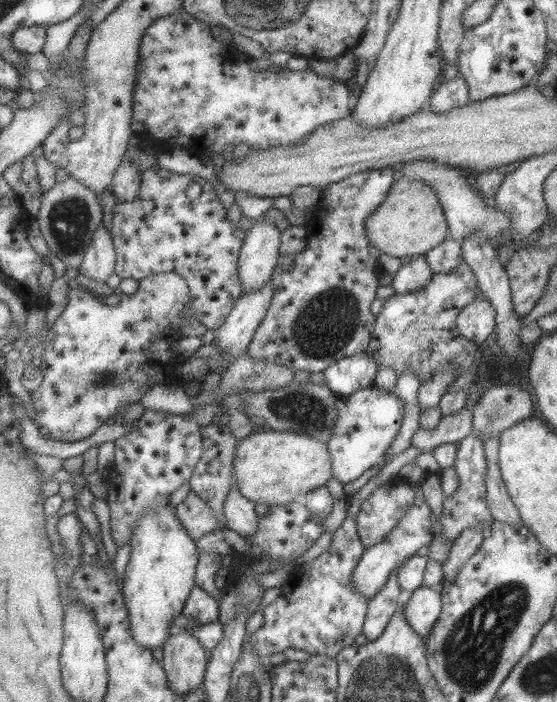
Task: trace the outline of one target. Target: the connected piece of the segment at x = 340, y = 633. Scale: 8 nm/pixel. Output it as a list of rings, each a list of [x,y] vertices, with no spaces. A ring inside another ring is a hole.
[[[346,513],[331,538],[327,551],[309,562],[294,565],[279,587],[280,593],[275,602],[262,609],[263,625],[245,636],[241,651],[253,649],[264,662],[270,654],[282,653],[286,648],[333,658],[342,648],[353,645],[355,636],[361,634],[368,599],[353,589],[350,578],[351,570],[365,547],[357,535],[355,519],[349,513]]]

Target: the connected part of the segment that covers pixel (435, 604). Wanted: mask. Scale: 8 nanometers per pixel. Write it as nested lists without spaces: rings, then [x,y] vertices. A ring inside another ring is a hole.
[[[417,587],[406,595],[403,617],[421,638],[425,638],[441,613],[441,595],[437,588]]]

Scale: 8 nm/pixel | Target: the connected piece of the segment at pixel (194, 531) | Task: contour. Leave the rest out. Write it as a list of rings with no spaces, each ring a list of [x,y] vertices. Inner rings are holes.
[[[190,492],[175,508],[175,517],[181,521],[185,533],[197,540],[211,530],[219,530],[219,523],[207,503]]]

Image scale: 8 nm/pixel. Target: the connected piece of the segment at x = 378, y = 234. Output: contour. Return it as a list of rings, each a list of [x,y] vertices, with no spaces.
[[[405,176],[391,185],[383,202],[375,208],[375,212],[367,216],[363,225],[369,243],[379,249],[381,254],[395,258],[423,255],[448,236],[443,209],[439,206],[433,189],[419,179],[409,179]]]

